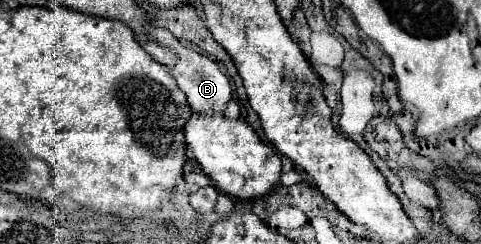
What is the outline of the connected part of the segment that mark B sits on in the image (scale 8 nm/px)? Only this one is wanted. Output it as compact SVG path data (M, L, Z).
M149 27L147 31L149 31L149 39L155 39L155 41L179 51L179 61L177 61L175 67L171 67L171 73L177 79L179 89L187 95L187 101L189 101L193 113L199 113L199 115L223 115L225 107L231 101L231 85L229 85L229 79L225 77L225 73L219 69L219 65L213 59L209 59L209 57L205 57L205 55L201 55L201 53L197 53L193 49L183 47L167 29Z

